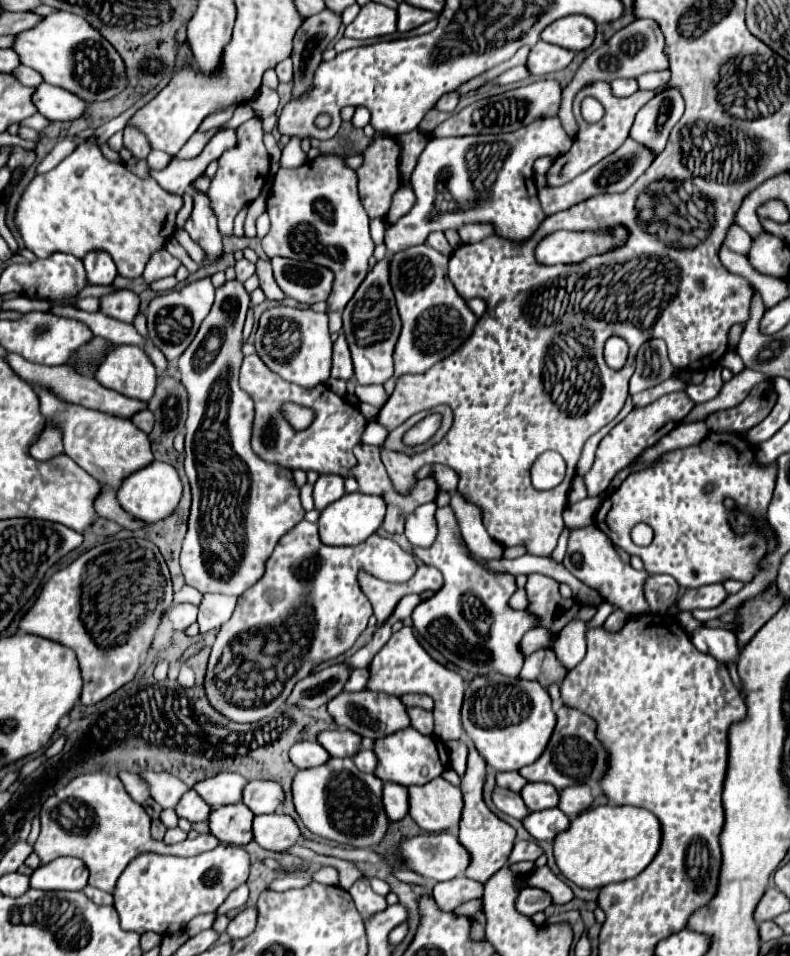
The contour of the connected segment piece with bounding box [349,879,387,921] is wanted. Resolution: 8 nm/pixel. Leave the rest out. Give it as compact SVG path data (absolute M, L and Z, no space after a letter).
M359 879L359 881L349 889L349 893L351 893L351 897L353 897L355 905L357 905L357 911L359 911L361 917L363 917L363 921L367 921L371 915L375 915L375 913L379 913L379 911L383 911L383 909L387 907L385 897L377 895L377 893L371 889L371 885L369 885L367 879Z

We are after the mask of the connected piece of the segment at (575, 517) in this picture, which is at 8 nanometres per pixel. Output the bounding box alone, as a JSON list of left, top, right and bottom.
[563,499,601,529]

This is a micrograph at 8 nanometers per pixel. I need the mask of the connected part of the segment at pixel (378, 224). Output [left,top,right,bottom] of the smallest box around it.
[370,218,385,245]

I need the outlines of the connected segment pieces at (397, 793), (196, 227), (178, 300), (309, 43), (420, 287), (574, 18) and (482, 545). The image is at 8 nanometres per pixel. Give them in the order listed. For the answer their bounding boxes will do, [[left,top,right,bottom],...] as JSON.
[[383,783,409,821],[185,193,223,264],[147,279,215,361],[291,9,341,99],[385,243,477,395],[541,15,595,51],[451,493,504,559]]

